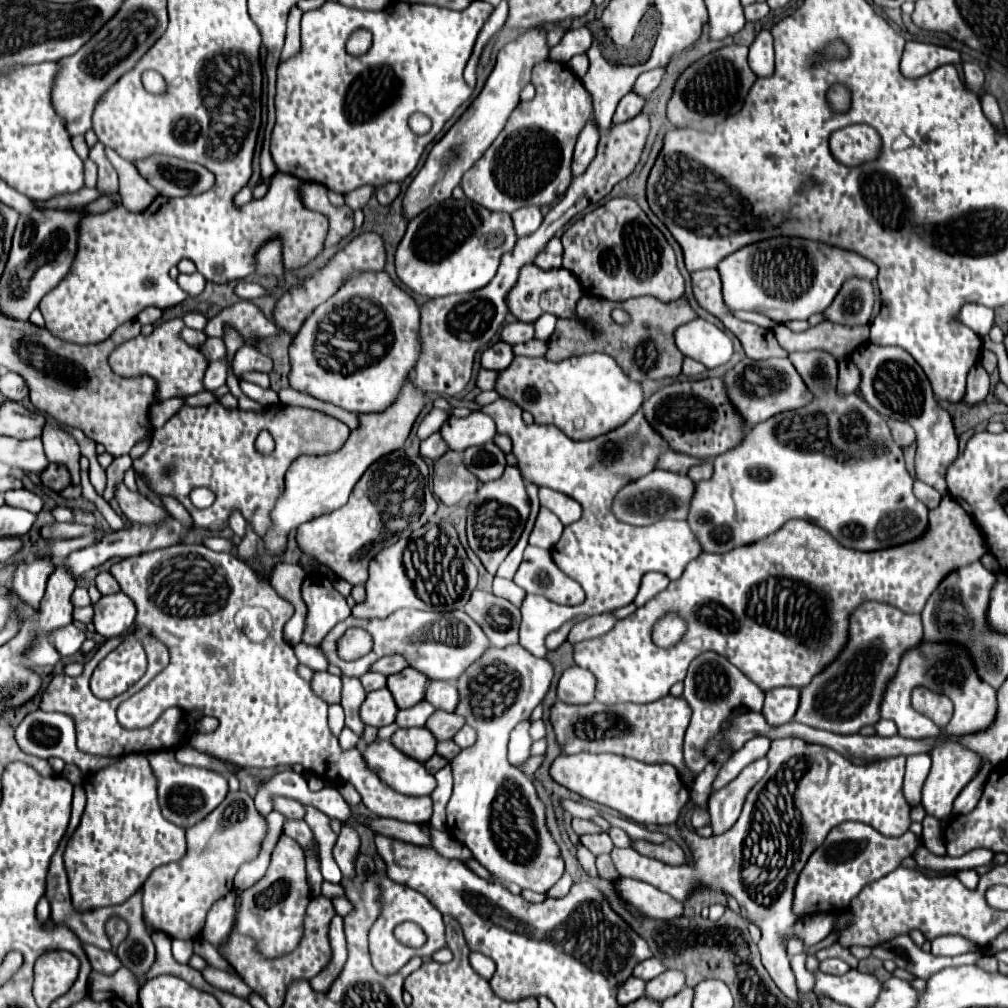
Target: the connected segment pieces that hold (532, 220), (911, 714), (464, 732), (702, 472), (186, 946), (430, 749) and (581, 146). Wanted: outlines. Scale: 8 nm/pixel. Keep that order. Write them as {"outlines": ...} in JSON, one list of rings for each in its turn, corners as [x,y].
{"outlines":[[[[525,206],[521,210],[515,210],[511,214],[513,218],[513,224],[515,224],[515,230],[517,230],[517,236],[527,236],[527,234],[533,234],[541,222],[543,222],[543,214],[539,210],[539,206]]],[[[919,644],[917,648],[909,650],[903,656],[897,676],[887,686],[881,702],[881,718],[893,720],[903,738],[935,738],[943,730],[927,716],[913,710],[911,690],[915,686],[925,686],[933,692],[947,694],[953,700],[955,712],[951,722],[945,726],[945,730],[949,730],[953,738],[957,738],[957,734],[971,734],[973,730],[985,730],[985,726],[993,722],[993,714],[997,714],[995,690],[979,680],[979,676],[975,674],[973,660],[965,654],[965,648],[951,644]]],[[[463,726],[463,728],[453,736],[453,742],[455,742],[459,748],[473,746],[473,742],[475,742],[475,730],[469,728],[469,726]]],[[[707,460],[707,462],[701,462],[697,466],[693,466],[693,470],[689,470],[689,478],[693,478],[693,482],[697,480],[709,480],[713,474],[713,464]]],[[[173,940],[173,956],[175,956],[175,960],[179,960],[181,964],[187,964],[191,954],[193,954],[193,942]]],[[[399,728],[391,736],[391,742],[393,746],[397,746],[397,750],[409,754],[409,758],[417,762],[427,762],[435,754],[437,744],[437,740],[427,728],[407,728],[407,730]]],[[[591,118],[585,128],[579,134],[577,146],[575,146],[575,156],[573,156],[573,176],[579,176],[585,166],[589,166],[589,162],[595,158],[595,148],[599,142],[599,126],[595,124],[595,120]]]]}

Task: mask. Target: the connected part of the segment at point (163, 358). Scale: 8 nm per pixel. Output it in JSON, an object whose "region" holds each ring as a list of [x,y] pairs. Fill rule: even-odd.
{"region":[[[173,318],[153,330],[151,336],[137,336],[125,344],[121,344],[109,358],[109,364],[115,374],[123,378],[135,376],[151,376],[157,382],[157,398],[167,400],[173,396],[189,396],[203,392],[203,376],[207,370],[205,356],[197,346],[189,346],[179,338],[181,318]]]}

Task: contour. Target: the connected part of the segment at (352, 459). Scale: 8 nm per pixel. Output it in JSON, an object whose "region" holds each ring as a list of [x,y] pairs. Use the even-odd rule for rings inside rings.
{"region":[[[407,378],[393,406],[385,408],[383,412],[375,412],[375,414],[359,414],[359,426],[351,430],[341,450],[333,454],[325,454],[325,456],[295,458],[285,476],[285,494],[279,498],[279,502],[275,504],[271,512],[273,526],[263,538],[269,552],[281,552],[285,548],[289,530],[295,530],[303,522],[309,522],[317,516],[323,516],[323,514],[329,514],[341,508],[347,502],[357,480],[375,460],[379,460],[381,456],[393,450],[403,448],[411,432],[411,426],[417,420],[419,412],[423,410],[425,402],[427,402],[427,394],[423,390],[417,390],[417,386],[413,386],[413,378]]]}

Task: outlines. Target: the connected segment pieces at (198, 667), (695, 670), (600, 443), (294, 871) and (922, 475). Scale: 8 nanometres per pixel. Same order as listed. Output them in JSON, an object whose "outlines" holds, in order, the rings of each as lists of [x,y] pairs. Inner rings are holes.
{"outlines":[[[[175,544],[169,548],[145,552],[141,556],[131,556],[119,560],[109,570],[125,592],[137,606],[135,632],[145,630],[163,642],[171,654],[171,664],[153,678],[143,690],[125,700],[117,718],[125,728],[145,728],[151,726],[167,708],[181,708],[183,712],[197,710],[201,716],[215,716],[219,720],[219,730],[211,734],[196,733],[189,744],[201,752],[213,754],[217,758],[235,762],[243,768],[275,768],[275,766],[293,766],[301,764],[305,772],[313,772],[317,776],[325,776],[329,772],[329,780],[351,782],[363,798],[363,804],[375,814],[383,818],[395,818],[401,822],[429,822],[433,814],[433,800],[429,796],[405,796],[389,786],[385,786],[375,772],[371,772],[359,750],[343,752],[337,738],[331,734],[327,726],[327,706],[325,702],[313,694],[309,682],[305,682],[297,674],[297,658],[293,648],[283,640],[283,626],[293,616],[293,604],[281,598],[271,584],[265,584],[257,578],[245,562],[239,558],[213,552],[203,544]],[[243,606],[261,606],[273,618],[273,628],[267,640],[255,644],[251,642],[233,622],[233,616]]],[[[703,652],[691,662],[685,678],[683,698],[693,708],[693,718],[685,734],[685,762],[689,770],[693,770],[695,774],[699,774],[709,764],[707,744],[715,738],[721,722],[735,708],[743,706],[755,712],[761,712],[763,708],[763,690],[757,684],[753,684],[739,668],[735,668],[725,656],[719,656],[715,652]]],[[[499,398],[487,406],[481,408],[481,412],[489,414],[495,422],[497,422],[497,432],[499,434],[509,434],[511,440],[513,440],[513,454],[517,458],[517,468],[521,470],[521,476],[525,482],[533,482],[535,486],[547,486],[547,488],[553,488],[557,492],[565,492],[567,496],[575,498],[581,506],[583,506],[583,518],[579,518],[575,524],[569,524],[565,526],[563,530],[563,536],[561,540],[553,546],[551,554],[553,554],[553,560],[555,564],[573,580],[577,580],[581,584],[581,588],[585,590],[585,602],[579,604],[579,606],[561,606],[561,604],[555,604],[543,596],[535,596],[535,594],[527,594],[523,606],[521,606],[521,646],[525,650],[529,650],[531,654],[543,658],[547,654],[547,648],[545,648],[545,636],[557,628],[561,628],[567,620],[571,620],[573,616],[577,614],[605,614],[605,612],[613,612],[621,606],[627,606],[635,600],[637,596],[637,590],[639,590],[639,582],[641,582],[641,576],[655,570],[655,572],[661,572],[665,574],[669,580],[677,580],[687,562],[691,562],[693,558],[697,558],[701,554],[701,548],[699,548],[699,542],[697,538],[693,536],[693,532],[681,532],[681,534],[659,534],[657,530],[647,530],[647,528],[637,528],[637,526],[631,526],[631,524],[625,524],[625,522],[619,522],[613,512],[611,512],[611,502],[613,502],[613,496],[617,494],[617,490],[621,490],[625,484],[641,478],[643,474],[649,474],[653,468],[655,468],[655,462],[657,462],[657,456],[667,448],[665,440],[647,424],[643,412],[639,410],[633,418],[629,418],[623,426],[599,436],[599,438],[593,438],[593,440],[585,440],[585,442],[573,442],[571,438],[567,438],[557,426],[541,426],[541,424],[523,424],[521,420],[521,410],[505,400],[505,398]]],[[[281,836],[267,874],[251,888],[241,892],[241,910],[237,916],[237,932],[255,938],[261,944],[265,956],[283,956],[297,946],[303,934],[303,916],[305,908],[311,900],[311,890],[307,886],[307,872],[305,872],[305,856],[301,846],[289,838]]],[[[867,344],[861,350],[855,350],[851,354],[851,360],[861,370],[861,384],[859,390],[867,404],[871,404],[879,414],[893,418],[893,420],[905,420],[913,426],[917,434],[917,454],[915,454],[915,474],[921,482],[937,488],[941,494],[947,494],[945,486],[945,466],[957,458],[959,446],[957,436],[953,430],[953,422],[949,414],[937,406],[931,384],[921,370],[921,366],[901,348],[897,346],[877,346]]]]}

